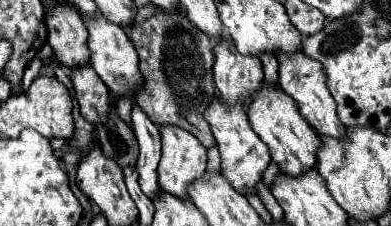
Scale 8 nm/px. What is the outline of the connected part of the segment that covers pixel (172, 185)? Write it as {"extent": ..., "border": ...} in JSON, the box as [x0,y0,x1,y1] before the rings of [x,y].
{"extent":[158,127,206,199],"border":[[[160,127],[162,159],[158,163],[158,183],[162,191],[190,199],[190,185],[206,171],[206,149],[194,135],[180,127]]]}

